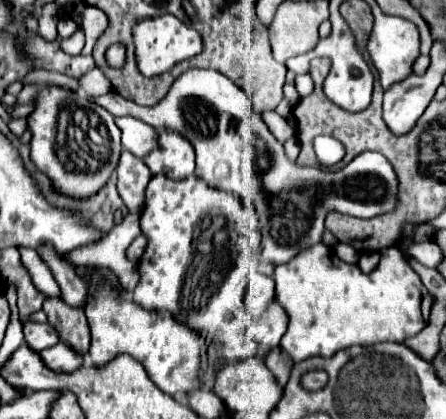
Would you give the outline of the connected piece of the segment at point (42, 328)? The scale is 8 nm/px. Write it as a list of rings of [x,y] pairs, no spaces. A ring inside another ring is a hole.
[[[24,323],[24,337],[26,343],[34,349],[34,351],[44,351],[56,343],[60,343],[58,331],[54,327],[50,327],[50,323]]]

